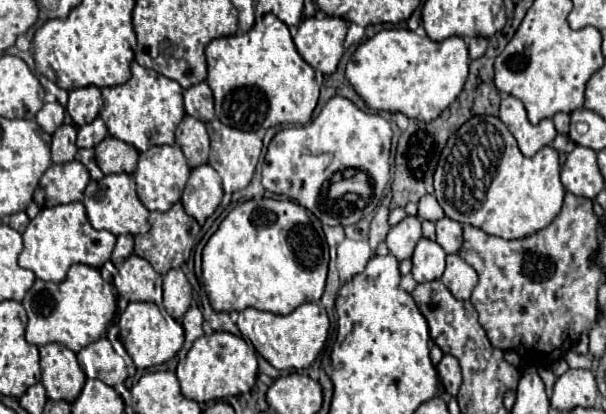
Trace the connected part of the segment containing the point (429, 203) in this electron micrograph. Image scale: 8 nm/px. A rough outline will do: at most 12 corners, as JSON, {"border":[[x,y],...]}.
{"border":[[433,195],[421,197],[419,219],[437,223],[443,209]]}

